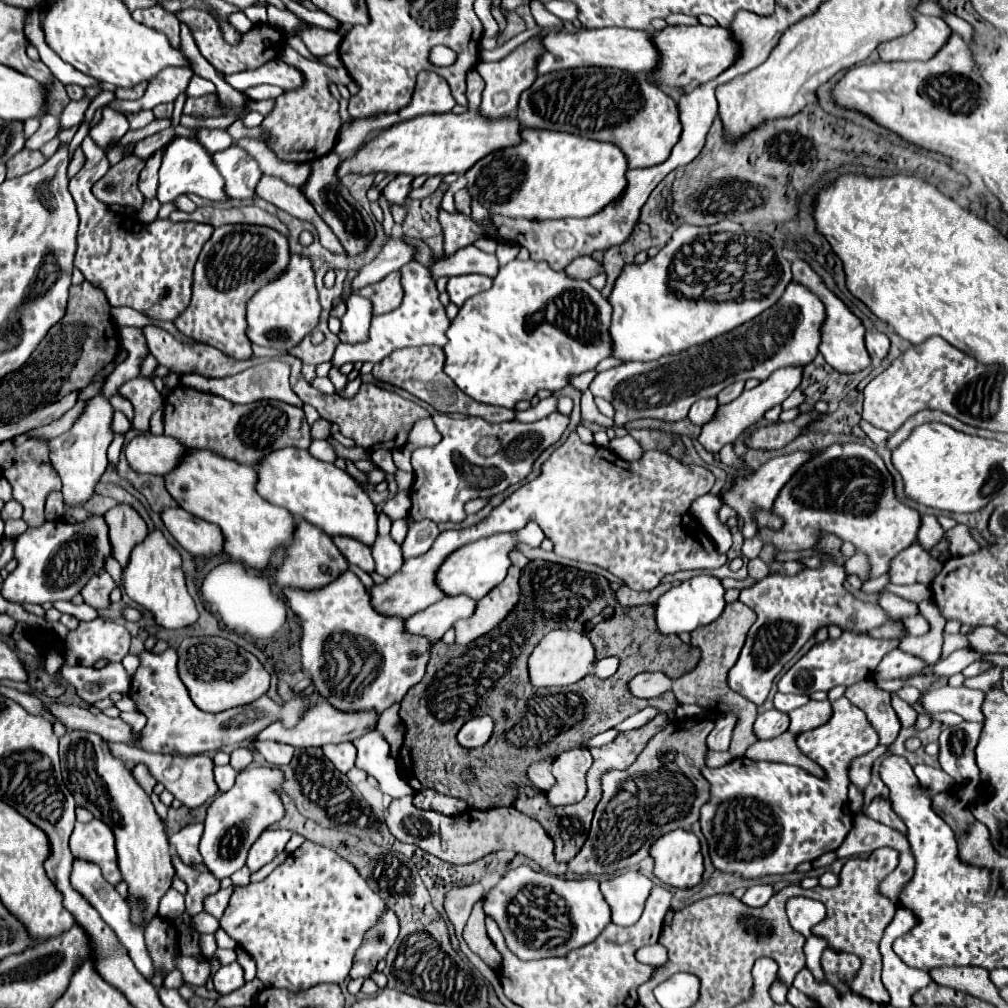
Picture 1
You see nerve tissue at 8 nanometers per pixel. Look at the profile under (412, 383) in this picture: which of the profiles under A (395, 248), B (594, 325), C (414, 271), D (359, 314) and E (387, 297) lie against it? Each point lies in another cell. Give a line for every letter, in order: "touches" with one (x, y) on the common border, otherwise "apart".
A: apart
B: touches (462, 389)
C: touches (407, 347)
D: apart
E: apart

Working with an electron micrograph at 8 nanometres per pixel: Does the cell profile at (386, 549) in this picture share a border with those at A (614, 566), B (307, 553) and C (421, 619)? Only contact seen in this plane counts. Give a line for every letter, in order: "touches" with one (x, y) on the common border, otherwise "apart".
A: touches (398, 570)
B: apart
C: apart

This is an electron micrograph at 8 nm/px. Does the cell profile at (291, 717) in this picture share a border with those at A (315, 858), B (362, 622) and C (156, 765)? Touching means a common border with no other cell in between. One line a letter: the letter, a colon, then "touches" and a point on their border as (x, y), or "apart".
A: apart
B: touches (321, 694)
C: touches (167, 753)

